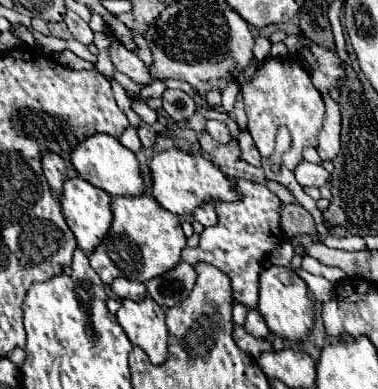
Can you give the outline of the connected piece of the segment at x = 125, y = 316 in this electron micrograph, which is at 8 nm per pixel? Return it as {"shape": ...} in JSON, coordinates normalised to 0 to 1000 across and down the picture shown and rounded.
{"shape":[[[384,761],[368,776],[320,771],[310,823],[347,884],[378,895],[405,936],[431,936],[442,925],[437,797],[399,761]]]}

